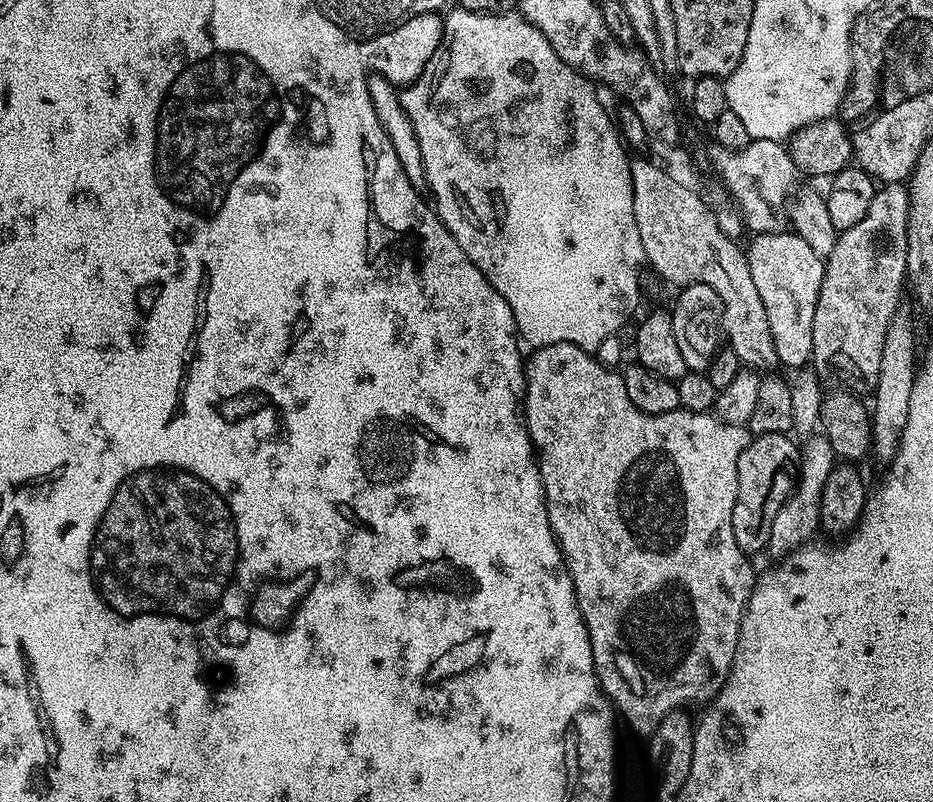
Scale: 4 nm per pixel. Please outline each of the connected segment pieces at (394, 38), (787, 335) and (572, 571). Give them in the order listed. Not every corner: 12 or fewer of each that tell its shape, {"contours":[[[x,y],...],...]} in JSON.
{"contours":[[[437,13],[376,36],[350,36],[363,72],[419,79],[443,40]],[[791,230],[746,244],[783,367],[812,359],[824,260]],[[527,357],[548,521],[619,719],[720,691],[750,433]]]}

